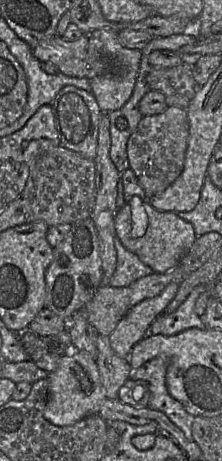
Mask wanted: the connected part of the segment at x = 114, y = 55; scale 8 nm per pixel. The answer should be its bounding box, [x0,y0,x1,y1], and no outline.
[85,29,143,113]

